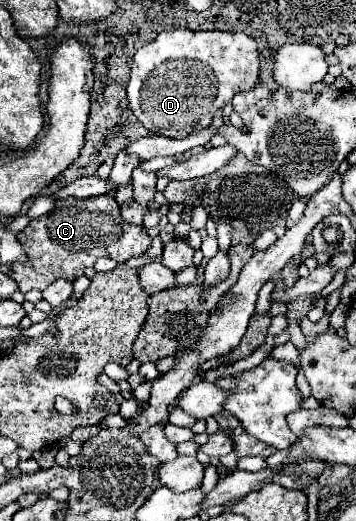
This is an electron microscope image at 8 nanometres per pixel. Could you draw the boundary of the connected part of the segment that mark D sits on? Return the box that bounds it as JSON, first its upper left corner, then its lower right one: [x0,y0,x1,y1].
[128,29,260,139]

